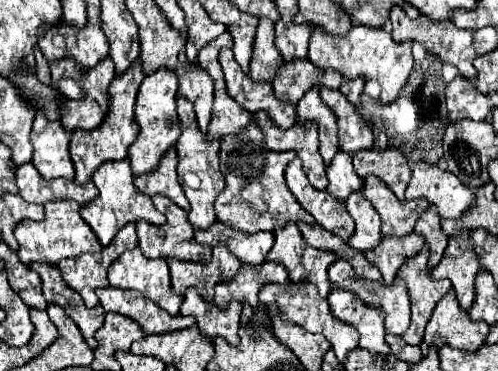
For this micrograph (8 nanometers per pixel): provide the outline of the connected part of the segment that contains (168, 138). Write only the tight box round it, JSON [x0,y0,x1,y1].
[129,69,179,177]

